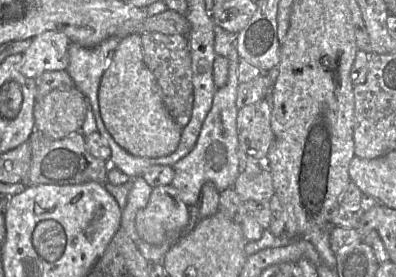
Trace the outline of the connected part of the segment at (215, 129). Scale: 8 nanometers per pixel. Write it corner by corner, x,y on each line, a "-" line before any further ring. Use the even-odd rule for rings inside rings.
214,25
214,50
217,56
223,56
229,61
228,81
221,87
216,88
213,102
207,114
199,137
193,150
176,162
172,168
175,176
171,183
181,200
188,207
195,207
199,203
202,186
210,182
220,193
228,188
234,187
235,181
241,171
241,162
238,158
238,133
237,133
237,67
240,60
234,43
235,34
231,34
223,28

